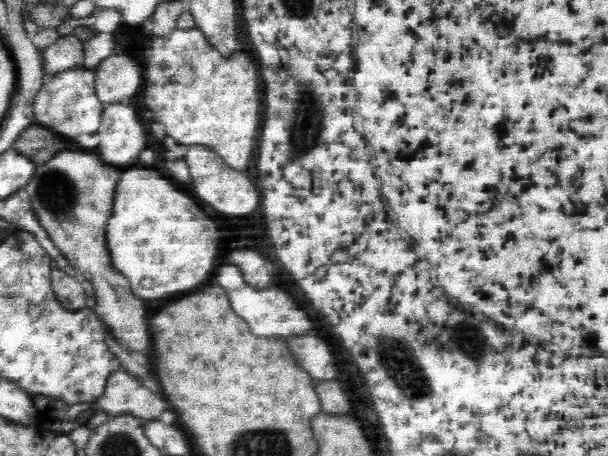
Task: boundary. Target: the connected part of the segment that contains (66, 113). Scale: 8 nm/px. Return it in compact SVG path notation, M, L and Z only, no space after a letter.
M84 66L49 76L38 91L34 102L36 122L68 138L74 138L82 132L96 134L102 120L103 108L104 103L99 99L95 89L95 71Z

